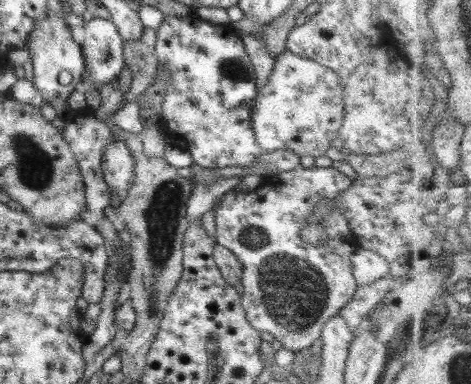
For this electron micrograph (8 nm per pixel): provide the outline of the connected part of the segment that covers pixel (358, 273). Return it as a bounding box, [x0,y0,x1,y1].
[350,247,388,287]

